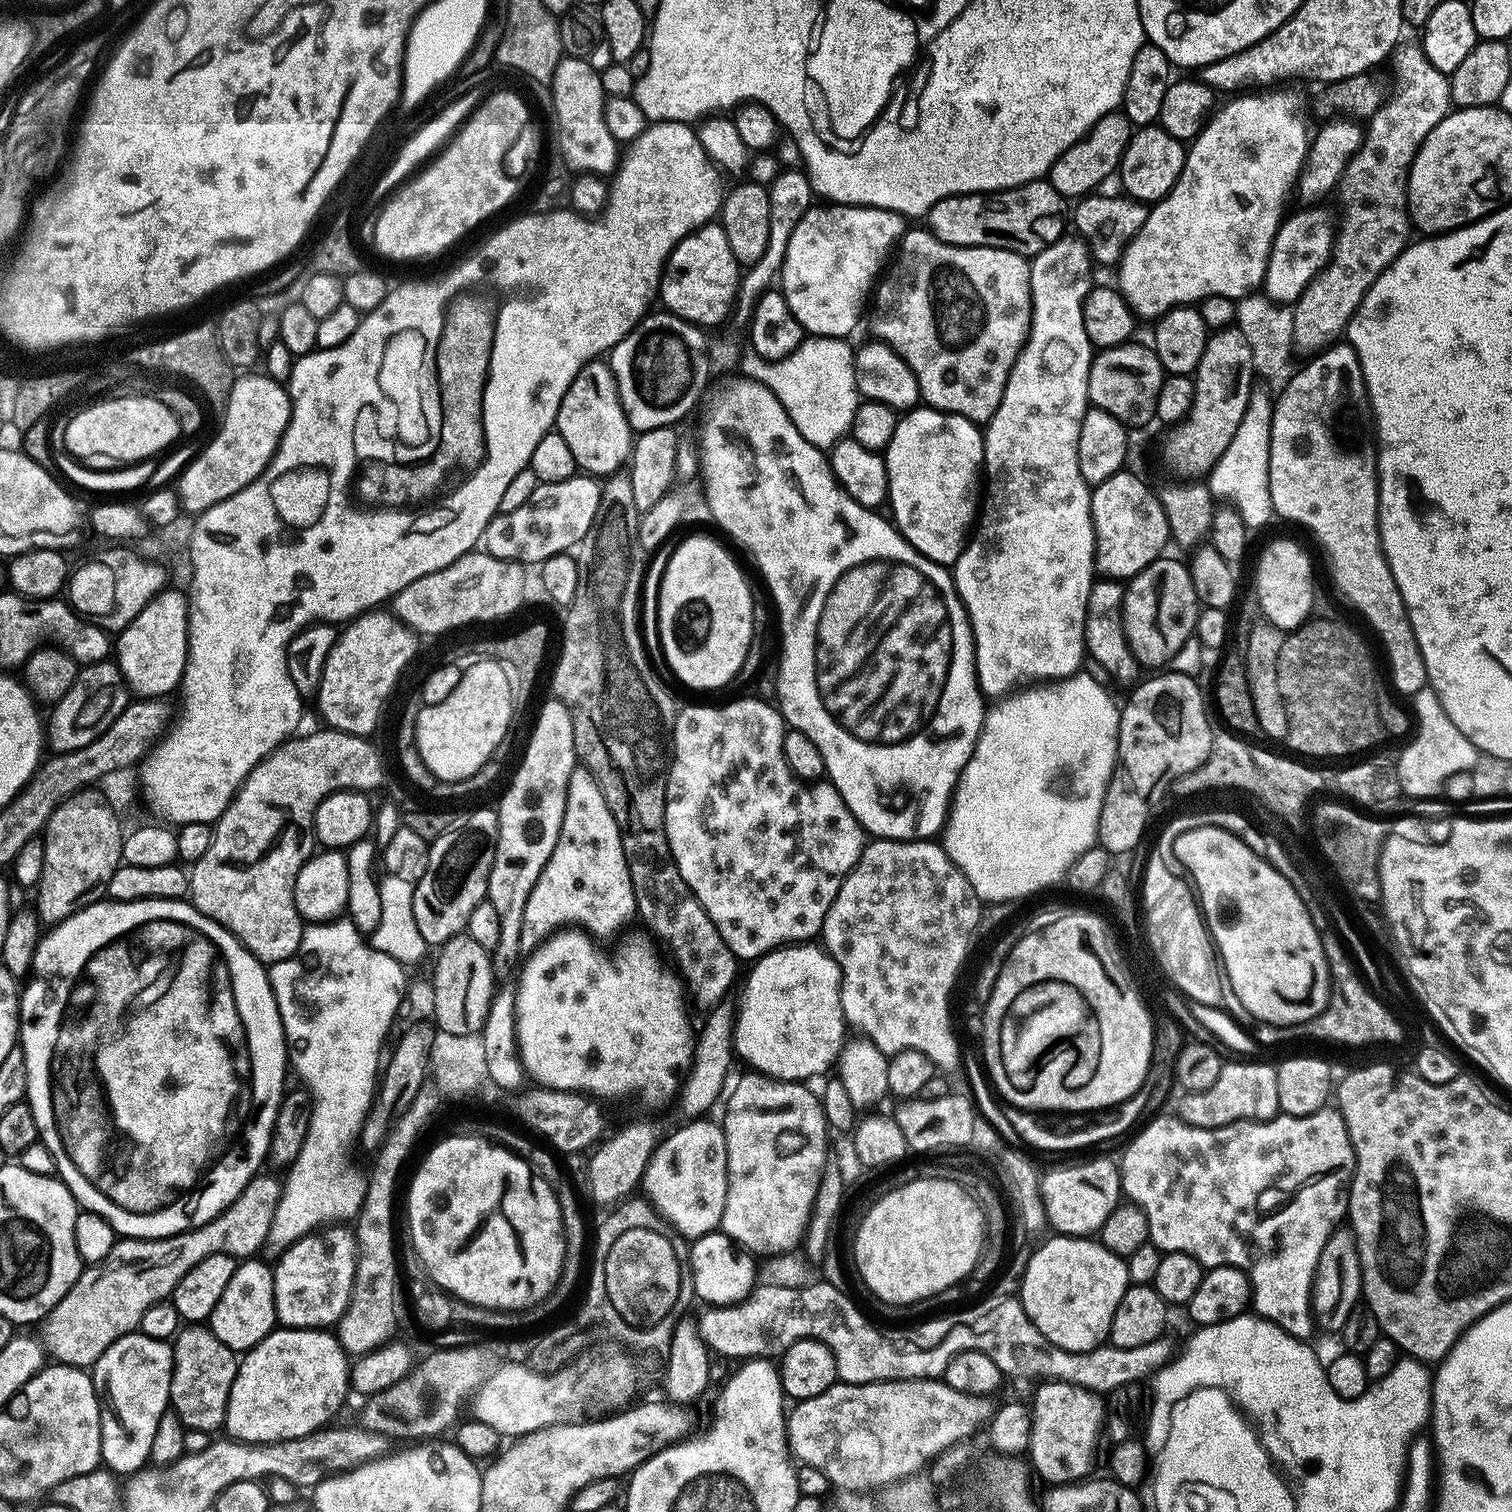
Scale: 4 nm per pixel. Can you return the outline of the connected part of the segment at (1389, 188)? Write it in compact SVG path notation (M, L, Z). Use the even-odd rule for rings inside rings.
M1401 42L1397 44L1396 51L1390 57L1390 65L1392 64L1392 93L1387 93L1386 99L1381 103L1380 108L1372 115L1371 120L1367 121L1364 141L1359 150L1354 154L1354 158L1344 167L1344 176L1340 179L1338 185L1338 197L1340 196L1340 228L1335 229L1334 243L1332 246L1332 258L1328 265L1319 272L1308 284L1299 298L1296 299L1294 307L1291 309L1293 314L1293 342L1297 349L1300 348L1307 354L1316 354L1321 350L1337 343L1341 339L1342 333L1347 329L1348 323L1352 320L1352 315L1358 310L1358 306L1362 302L1362 298L1370 290L1372 283L1378 279L1382 273L1388 269L1394 262L1394 258L1398 258L1398 254L1404 251L1410 243L1408 235L1414 232L1412 227L1412 219L1408 217L1408 175L1410 174L1410 166L1414 162L1414 158L1418 154L1418 150L1422 146L1422 142L1430 134L1430 130L1434 130L1434 126L1438 126L1438 122L1442 122L1442 118L1448 115L1453 107L1452 91L1448 85L1449 77L1445 73L1437 70L1430 62L1430 58L1426 58L1423 47L1419 43L1407 44Z

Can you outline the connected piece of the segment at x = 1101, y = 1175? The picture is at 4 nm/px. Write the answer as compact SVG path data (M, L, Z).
M1088 1160L1085 1164L1052 1168L1040 1176L1040 1197L1048 1215L1049 1225L1059 1235L1091 1237L1099 1233L1106 1218L1110 1218L1117 1204L1121 1203L1122 1189L1117 1161Z

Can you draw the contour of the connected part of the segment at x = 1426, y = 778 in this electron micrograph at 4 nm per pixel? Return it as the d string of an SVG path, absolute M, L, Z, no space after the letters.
M1433 688L1418 690L1410 708L1414 713L1414 731L1407 741L1409 744L1400 752L1400 761L1395 761L1394 764L1400 779L1400 790L1405 796L1436 798L1443 793L1450 774L1473 771L1478 753L1470 738L1466 738L1466 734L1462 734L1462 730L1458 730L1454 722L1450 722L1450 714L1442 710L1438 694Z

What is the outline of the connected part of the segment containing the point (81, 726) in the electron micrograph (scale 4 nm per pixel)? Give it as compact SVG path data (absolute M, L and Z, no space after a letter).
M111 659L100 660L96 664L83 665L77 671L76 680L70 686L70 690L66 690L66 694L62 694L62 698L56 704L51 705L49 716L46 716L46 744L53 753L57 752L73 752L79 748L90 746L90 742L94 742L94 738L98 738L107 730L114 722L114 718L118 718L118 714L122 714L122 710L130 703L130 693L128 685L124 683L120 668Z

